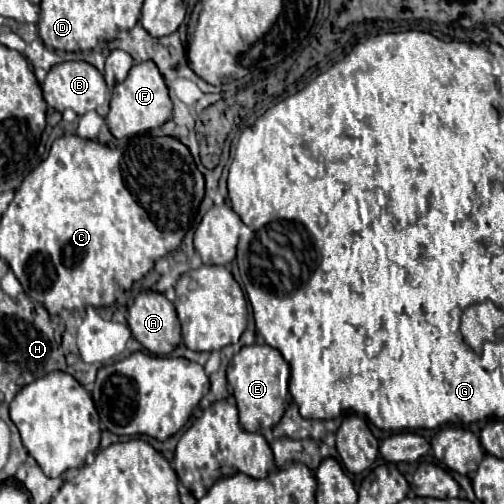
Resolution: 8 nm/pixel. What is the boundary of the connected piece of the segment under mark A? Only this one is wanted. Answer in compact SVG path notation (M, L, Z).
M140 292L134 298L126 320L132 336L152 354L168 356L178 344L184 344L176 310L160 292Z

